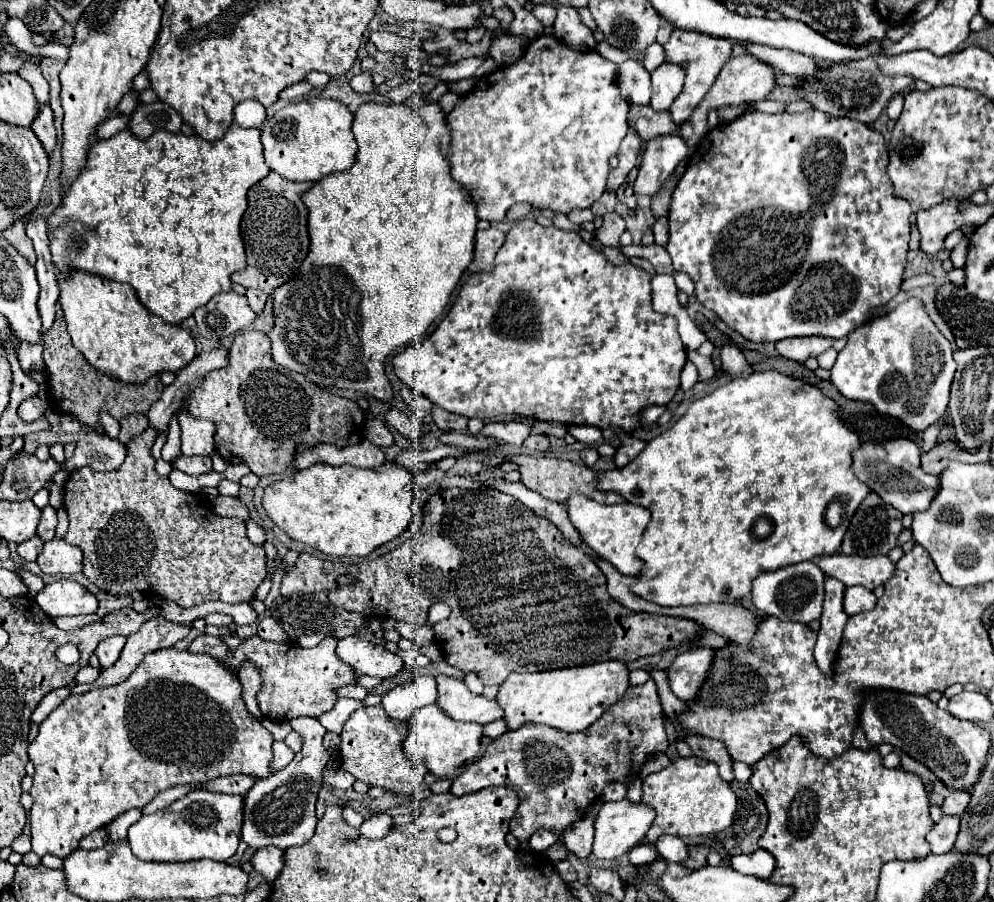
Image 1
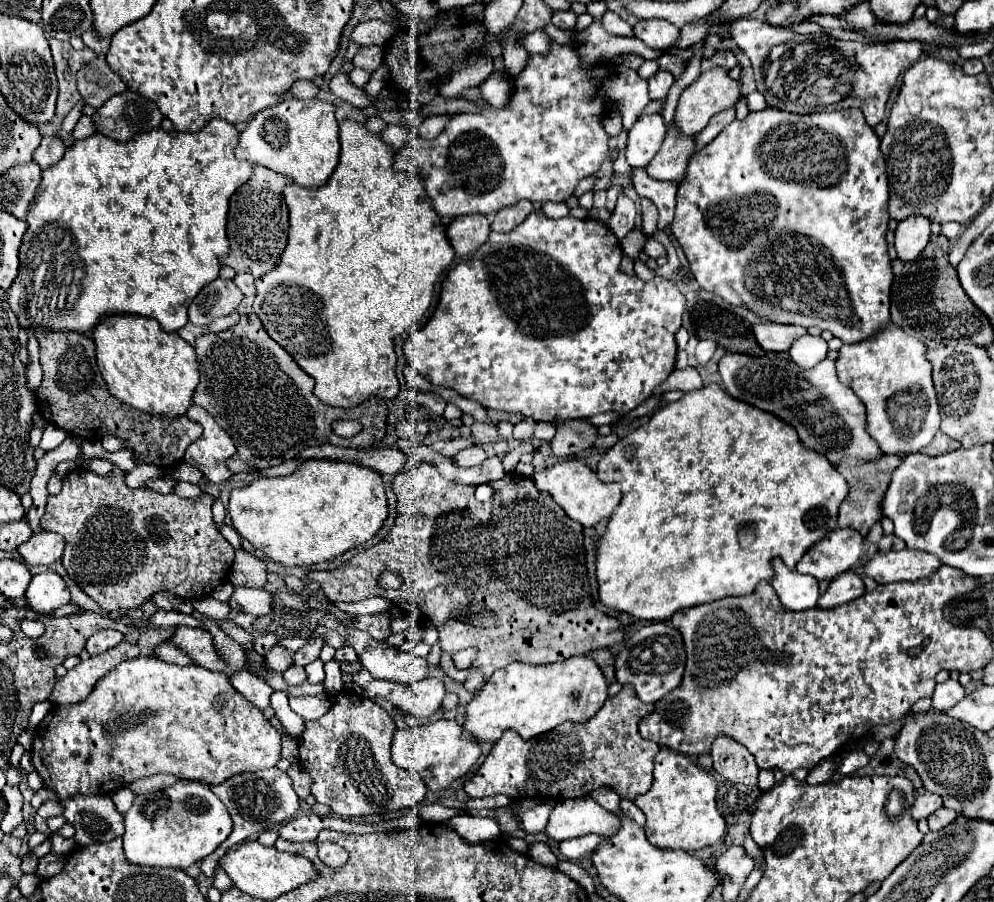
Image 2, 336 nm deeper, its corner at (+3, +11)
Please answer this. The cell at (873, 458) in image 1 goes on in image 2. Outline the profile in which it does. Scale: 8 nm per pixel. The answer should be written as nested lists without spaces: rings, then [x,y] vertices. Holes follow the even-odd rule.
[[[725,353],[719,361],[719,373],[729,395],[763,411],[775,413],[783,421],[791,423],[801,441],[809,449],[825,455],[833,465],[839,465],[849,457],[861,457],[863,461],[875,461],[877,457],[883,457],[879,445],[865,429],[865,407],[847,385],[837,381],[835,363],[831,359],[823,359],[813,369],[801,369],[791,363],[791,359]],[[807,401],[817,401],[819,407],[795,407]]]

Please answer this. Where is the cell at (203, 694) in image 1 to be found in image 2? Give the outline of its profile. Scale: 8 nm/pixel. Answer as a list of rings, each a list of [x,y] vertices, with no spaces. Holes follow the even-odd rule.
[[[139,655],[135,659],[129,659],[121,665],[117,665],[113,671],[109,671],[89,693],[89,697],[77,705],[53,705],[51,711],[45,715],[45,719],[39,723],[37,731],[35,731],[35,741],[33,741],[33,749],[31,749],[31,761],[35,771],[39,773],[39,777],[43,779],[43,785],[53,789],[57,799],[65,801],[69,797],[75,795],[111,795],[117,789],[121,789],[123,785],[129,785],[141,777],[149,777],[155,773],[171,773],[179,779],[191,779],[191,781],[205,781],[209,785],[213,783],[223,783],[225,779],[237,775],[237,773],[245,773],[245,771],[259,771],[259,769],[269,769],[273,767],[277,761],[281,759],[281,739],[277,729],[263,717],[263,711],[257,709],[255,705],[249,705],[249,701],[245,701],[245,697],[241,697],[241,693],[237,693],[233,689],[233,685],[229,685],[229,677],[223,673],[213,673],[207,671],[199,665],[169,665],[165,661],[161,661],[159,657],[153,655]]]

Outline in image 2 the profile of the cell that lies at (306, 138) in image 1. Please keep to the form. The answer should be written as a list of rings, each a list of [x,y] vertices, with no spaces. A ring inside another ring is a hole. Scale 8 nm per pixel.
[[[283,99],[251,119],[239,135],[235,153],[239,159],[249,159],[255,165],[277,171],[297,185],[321,187],[339,163],[339,123],[335,119],[335,107],[319,99]]]

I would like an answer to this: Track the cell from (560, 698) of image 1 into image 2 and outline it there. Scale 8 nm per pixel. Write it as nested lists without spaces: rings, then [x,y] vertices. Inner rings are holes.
[[[583,655],[583,657],[573,657],[573,659],[567,659],[567,661],[561,661],[561,663],[537,665],[537,667],[525,665],[525,663],[511,663],[503,669],[497,669],[487,679],[483,689],[467,705],[465,729],[473,737],[477,737],[479,741],[491,741],[491,743],[495,743],[505,729],[513,729],[523,739],[531,739],[535,735],[541,735],[541,733],[547,733],[547,731],[555,729],[563,721],[577,721],[577,723],[589,721],[603,707],[607,697],[609,697],[607,681],[605,681],[599,665],[591,657]]]

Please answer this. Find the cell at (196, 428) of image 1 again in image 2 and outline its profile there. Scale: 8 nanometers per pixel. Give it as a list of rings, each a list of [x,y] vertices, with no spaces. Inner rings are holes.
[[[191,405],[187,417],[201,423],[203,435],[189,445],[183,461],[197,467],[211,483],[225,483],[231,479],[231,471],[225,467],[225,461],[235,453],[233,439],[217,425],[217,421],[201,407]]]

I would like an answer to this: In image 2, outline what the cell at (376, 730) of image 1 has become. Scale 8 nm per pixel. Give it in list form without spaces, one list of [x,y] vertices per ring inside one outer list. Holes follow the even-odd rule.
[[[339,693],[327,715],[323,715],[317,721],[307,721],[307,729],[299,741],[299,763],[313,779],[313,787],[311,787],[313,797],[319,803],[331,807],[331,811],[341,815],[343,819],[417,807],[423,801],[427,789],[419,777],[411,775],[409,771],[397,767],[391,761],[389,747],[395,729],[397,727],[393,717],[371,699],[359,697],[355,693]]]

